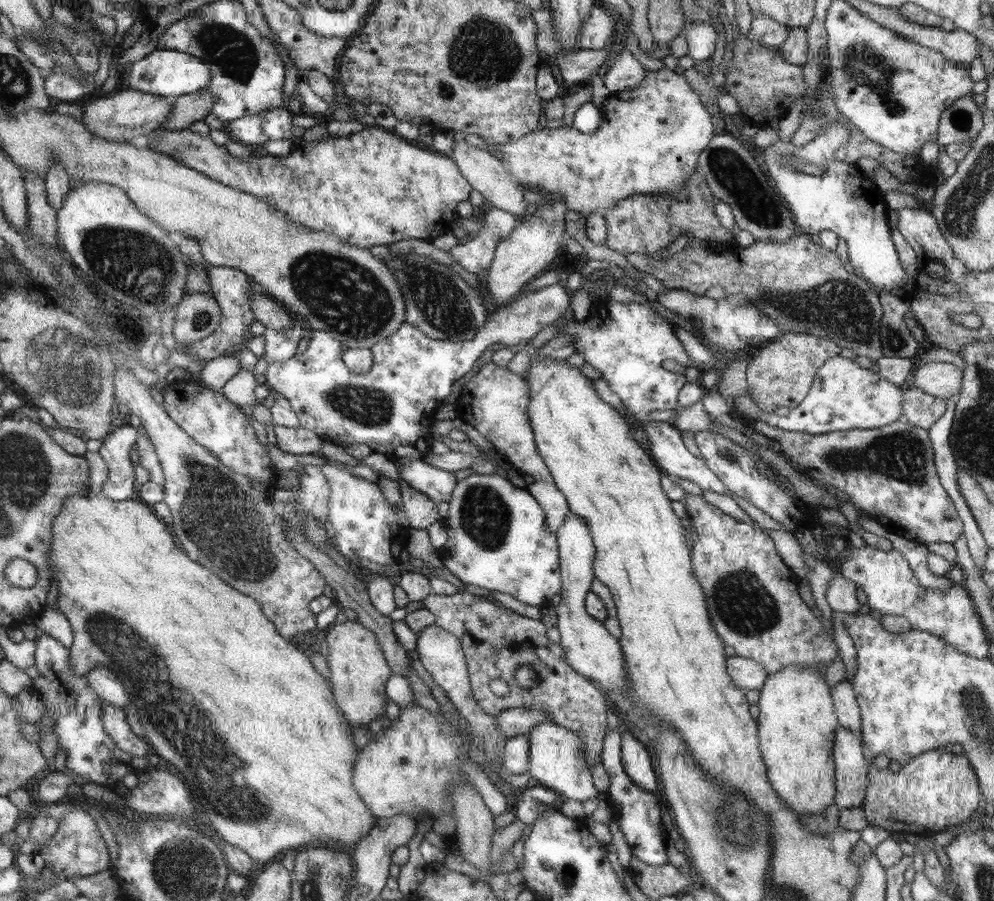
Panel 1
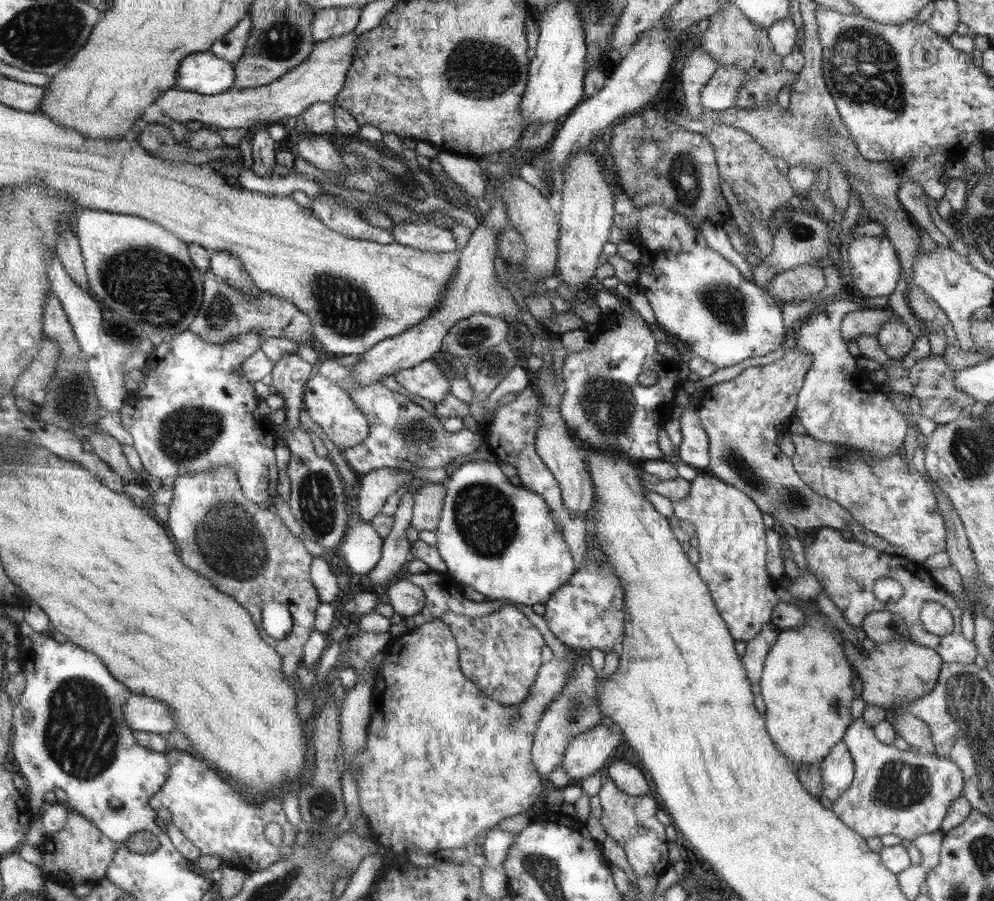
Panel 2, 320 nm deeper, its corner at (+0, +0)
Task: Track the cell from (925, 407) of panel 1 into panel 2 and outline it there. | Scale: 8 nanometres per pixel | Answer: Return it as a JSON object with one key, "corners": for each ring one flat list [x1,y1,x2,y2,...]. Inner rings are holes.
{"corners":[[931,352,929,356,917,360,909,372,908,378,914,386,912,395,919,400,921,416,933,420,936,424,948,424,954,422,961,414,964,416,971,414,975,400,967,392,958,388,955,383,956,370,950,368,943,354,937,355]]}

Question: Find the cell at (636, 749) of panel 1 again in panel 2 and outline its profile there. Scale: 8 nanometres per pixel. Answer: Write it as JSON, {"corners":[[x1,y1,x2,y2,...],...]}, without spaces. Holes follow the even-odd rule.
{"corners":[[616,760,608,766,608,776,618,787,618,790,634,797,644,797,650,792,650,784,646,782,646,776,642,770,634,764,628,764,624,760]]}

